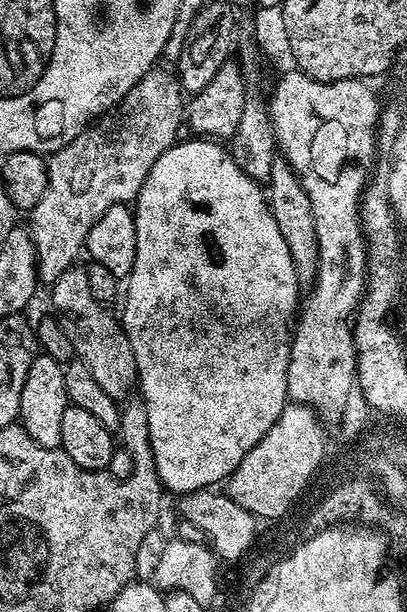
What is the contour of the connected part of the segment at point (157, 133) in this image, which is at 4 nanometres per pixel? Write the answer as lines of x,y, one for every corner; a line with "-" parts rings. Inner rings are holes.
154,69
148,71
147,74
126,93
120,103
106,111
105,114
100,116
88,129
80,131
66,147
61,147
48,156
47,162
49,168
47,169
47,177
49,178
49,188
47,189
47,193
43,193
39,205
33,207
31,214
28,216
28,219
30,218
29,223
27,222
27,230
36,251
37,278
42,284
53,284
68,267
74,266
74,264
78,262
77,254
82,254
87,233
91,233
91,225
95,225
95,221
99,221
99,217
103,217
103,213
107,213
107,209
111,209
111,205
119,205
120,203
126,205
132,204
134,200
140,196
143,181
147,181
147,173
151,173
151,165
155,165
157,158
161,156
168,147
172,147
174,143
178,142
179,135
177,135
177,130
183,127
183,99
181,103
183,92
180,83
177,82
177,77
174,72
172,70
161,70
162,69

